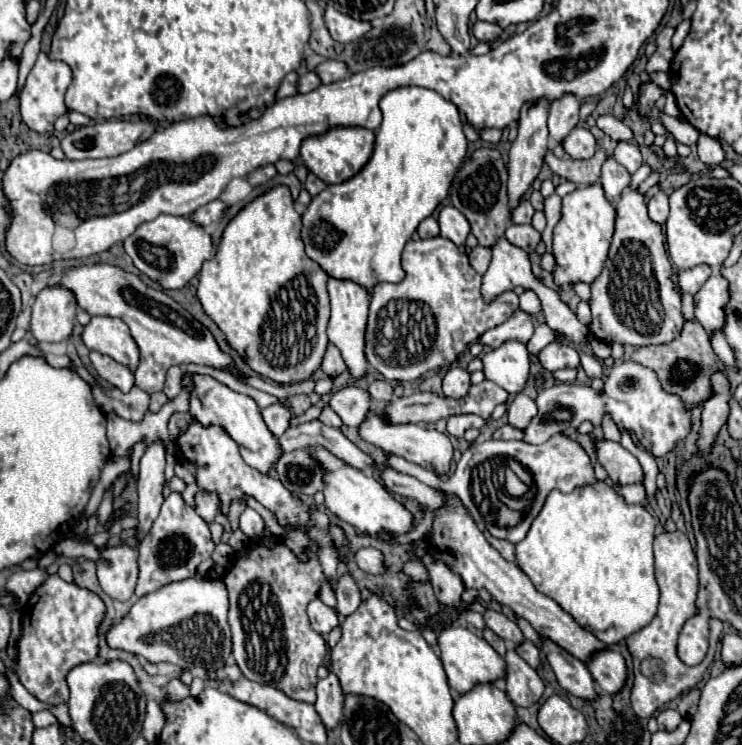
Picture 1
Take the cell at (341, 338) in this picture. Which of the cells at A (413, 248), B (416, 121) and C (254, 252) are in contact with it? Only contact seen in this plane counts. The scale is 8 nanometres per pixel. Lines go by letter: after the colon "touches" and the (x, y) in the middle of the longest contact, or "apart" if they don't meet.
A: touches (366, 330)
B: touches (351, 280)
C: touches (326, 286)

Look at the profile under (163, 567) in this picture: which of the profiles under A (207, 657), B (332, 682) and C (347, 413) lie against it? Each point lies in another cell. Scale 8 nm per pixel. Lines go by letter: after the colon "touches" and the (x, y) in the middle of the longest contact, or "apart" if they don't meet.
A: touches (155, 589)
B: apart
C: apart

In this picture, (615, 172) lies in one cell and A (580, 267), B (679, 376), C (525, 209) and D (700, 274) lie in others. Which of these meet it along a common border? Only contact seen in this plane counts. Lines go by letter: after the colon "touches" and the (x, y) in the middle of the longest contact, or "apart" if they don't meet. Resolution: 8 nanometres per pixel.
A: touches (604, 193)
B: apart
C: apart
D: apart

